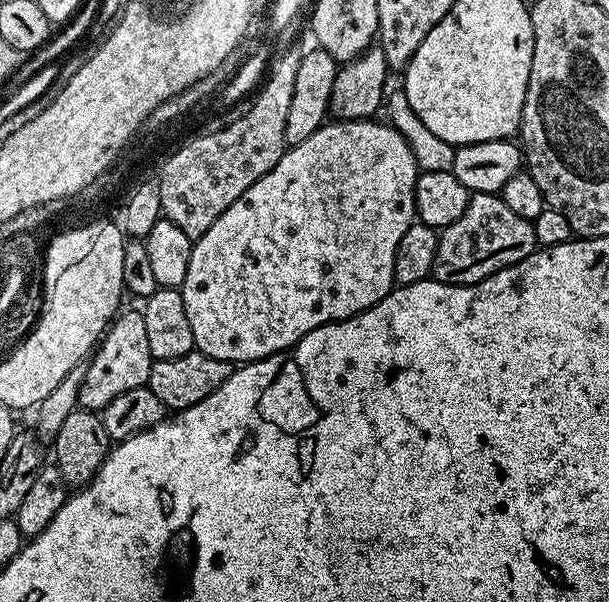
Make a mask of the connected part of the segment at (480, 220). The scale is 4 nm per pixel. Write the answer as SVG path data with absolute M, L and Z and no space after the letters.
M473 194L466 205L466 213L439 232L430 275L440 283L465 287L530 257L537 249L532 220L518 217L499 194Z

